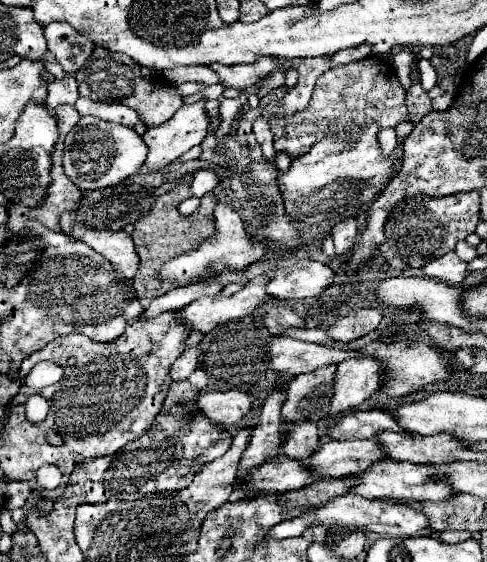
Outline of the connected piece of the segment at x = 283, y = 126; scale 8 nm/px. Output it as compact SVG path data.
M376 56L332 68L324 72L316 86L308 108L296 112L290 118L270 118L268 124L274 132L276 152L288 152L292 158L306 154L312 144L328 134L344 134L356 130L364 124L380 124L382 128L398 126L400 122L410 120L406 106L406 90L400 84L392 66Z

